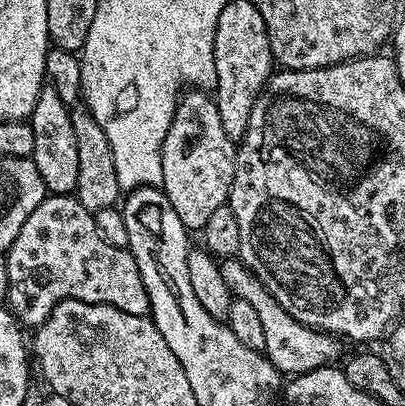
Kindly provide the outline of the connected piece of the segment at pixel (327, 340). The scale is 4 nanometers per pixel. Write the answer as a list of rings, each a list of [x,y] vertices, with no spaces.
[[[226,259],[221,264],[221,269],[234,297],[251,302],[251,306],[255,306],[255,311],[263,321],[263,334],[267,334],[267,355],[280,372],[283,374],[310,372],[342,359],[342,341],[338,337],[332,336],[330,332],[318,332],[316,328],[308,328],[303,322],[291,318],[291,314],[287,314],[287,310],[283,310],[283,306],[279,306],[279,302],[275,302],[273,295],[261,285],[261,279],[253,275],[251,269],[245,267],[240,259]]]

